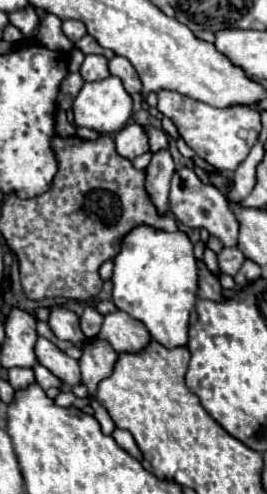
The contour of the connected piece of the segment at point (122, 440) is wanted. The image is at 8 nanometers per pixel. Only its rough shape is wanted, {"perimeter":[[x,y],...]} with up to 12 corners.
{"perimeter":[[116,428],[112,432],[116,444],[136,460],[142,460],[132,434]]}

